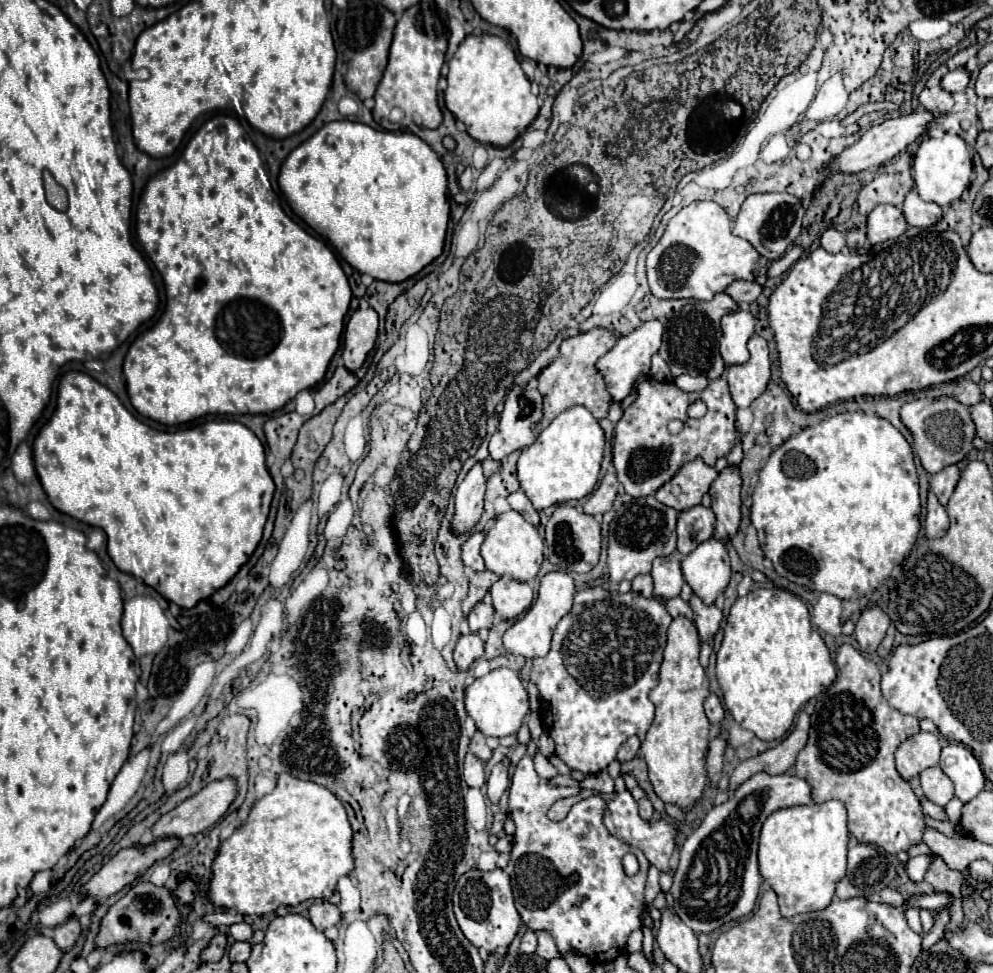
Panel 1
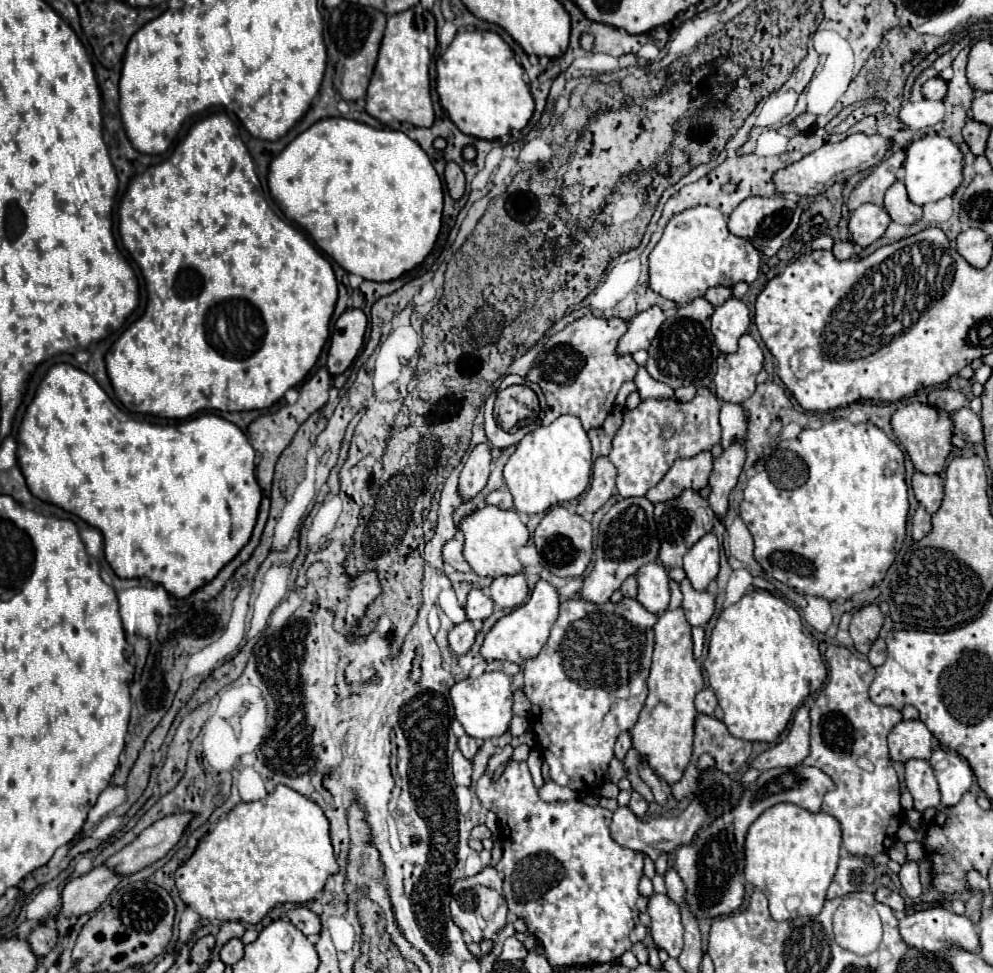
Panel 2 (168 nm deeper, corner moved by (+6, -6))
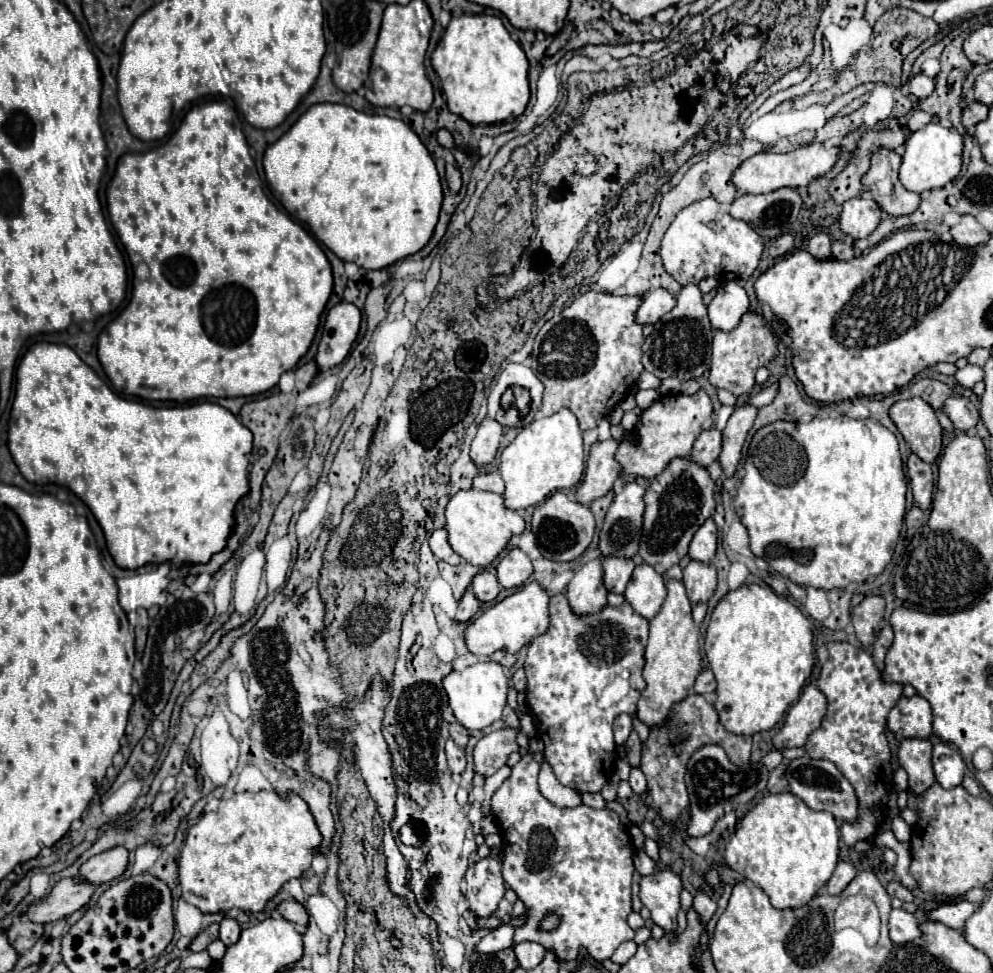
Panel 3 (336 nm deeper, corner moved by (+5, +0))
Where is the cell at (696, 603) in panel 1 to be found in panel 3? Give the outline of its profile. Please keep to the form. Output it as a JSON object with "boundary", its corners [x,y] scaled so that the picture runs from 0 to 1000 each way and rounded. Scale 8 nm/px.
{"boundary":[[[695,576],[695,580],[689,584],[687,598],[691,602],[697,621],[713,619],[713,615],[721,606],[721,584],[719,580],[707,580],[703,576]]]}

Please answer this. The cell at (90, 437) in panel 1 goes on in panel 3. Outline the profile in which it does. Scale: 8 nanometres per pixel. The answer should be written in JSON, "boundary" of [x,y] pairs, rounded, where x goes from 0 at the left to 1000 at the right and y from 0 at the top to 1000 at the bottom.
{"boundary":[[[36,351],[28,358],[28,362],[22,366],[18,380],[16,380],[16,405],[10,421],[8,432],[8,462],[20,481],[22,489],[30,495],[58,495],[68,499],[77,510],[81,510],[93,528],[97,530],[99,539],[105,545],[107,561],[115,573],[115,578],[121,584],[137,586],[145,580],[161,580],[161,578],[209,578],[213,569],[222,567],[228,561],[228,555],[236,541],[236,520],[238,516],[250,508],[250,479],[252,479],[252,465],[254,465],[254,444],[228,419],[222,415],[210,412],[198,412],[187,417],[149,417],[141,412],[130,411],[111,401],[111,397],[89,376],[85,374],[79,364],[66,356],[66,354],[48,354],[48,351]]]}

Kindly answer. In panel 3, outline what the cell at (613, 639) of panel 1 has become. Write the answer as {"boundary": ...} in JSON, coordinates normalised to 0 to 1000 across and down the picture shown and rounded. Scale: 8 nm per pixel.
{"boundary":[[[558,610],[552,623],[554,643],[546,654],[540,654],[530,672],[528,689],[532,697],[530,721],[542,742],[542,756],[548,763],[548,775],[560,795],[560,800],[578,810],[582,816],[604,814],[616,798],[620,781],[620,765],[616,754],[616,742],[622,734],[640,732],[640,721],[649,709],[649,664],[653,658],[653,637],[642,633],[634,621],[622,625],[610,623],[604,631],[580,633],[568,610]]]}

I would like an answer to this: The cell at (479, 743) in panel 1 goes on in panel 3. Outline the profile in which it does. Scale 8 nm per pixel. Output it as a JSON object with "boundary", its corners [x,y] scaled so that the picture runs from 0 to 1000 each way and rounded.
{"boundary":[[[461,742],[453,744],[453,758],[459,763],[459,767],[463,769],[469,769],[469,763],[471,763],[471,750],[467,746],[463,746]]]}

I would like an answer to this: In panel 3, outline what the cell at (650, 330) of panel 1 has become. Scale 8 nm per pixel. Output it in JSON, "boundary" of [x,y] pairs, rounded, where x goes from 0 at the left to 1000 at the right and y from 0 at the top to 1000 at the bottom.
{"boundary":[[[659,296],[649,304],[647,314],[642,317],[642,331],[645,333],[653,333],[653,331],[663,331],[671,321],[675,321],[681,314],[681,306],[671,300],[669,296]]]}

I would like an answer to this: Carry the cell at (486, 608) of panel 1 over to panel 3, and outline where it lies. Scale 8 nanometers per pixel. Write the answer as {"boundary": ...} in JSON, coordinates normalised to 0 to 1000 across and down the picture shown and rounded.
{"boundary":[[[497,586],[481,588],[477,592],[477,596],[475,596],[475,608],[479,610],[479,615],[483,619],[495,619],[504,608],[504,600],[502,600],[499,588]]]}

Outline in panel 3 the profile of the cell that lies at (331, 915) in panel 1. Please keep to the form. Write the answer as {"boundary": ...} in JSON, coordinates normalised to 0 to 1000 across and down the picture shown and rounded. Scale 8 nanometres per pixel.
{"boundary":[[[286,925],[286,927],[280,929],[278,935],[282,937],[284,943],[292,946],[300,954],[306,954],[310,950],[310,937],[308,937],[308,933],[304,929],[300,929],[298,925]]]}

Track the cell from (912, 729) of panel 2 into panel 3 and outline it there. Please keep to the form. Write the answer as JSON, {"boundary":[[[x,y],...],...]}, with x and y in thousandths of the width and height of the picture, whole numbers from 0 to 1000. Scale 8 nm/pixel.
{"boundary":[[[924,713],[908,715],[894,734],[894,748],[904,758],[935,758],[939,752],[937,721]]]}

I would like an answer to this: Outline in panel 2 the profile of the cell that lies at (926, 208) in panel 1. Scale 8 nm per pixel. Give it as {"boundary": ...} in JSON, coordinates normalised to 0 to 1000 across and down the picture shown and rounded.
{"boundary":[[[901,187],[893,195],[891,214],[893,214],[897,226],[903,228],[903,230],[909,230],[909,232],[917,232],[917,230],[925,228],[927,222],[930,222],[930,214],[915,208],[915,201],[911,197],[911,189],[909,187]]]}

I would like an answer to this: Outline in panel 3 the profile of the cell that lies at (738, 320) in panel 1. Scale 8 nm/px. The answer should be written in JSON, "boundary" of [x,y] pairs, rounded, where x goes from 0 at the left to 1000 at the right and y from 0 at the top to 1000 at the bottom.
{"boundary":[[[743,288],[729,290],[719,308],[713,312],[713,327],[723,339],[737,339],[743,335],[747,323],[753,321],[753,302]]]}

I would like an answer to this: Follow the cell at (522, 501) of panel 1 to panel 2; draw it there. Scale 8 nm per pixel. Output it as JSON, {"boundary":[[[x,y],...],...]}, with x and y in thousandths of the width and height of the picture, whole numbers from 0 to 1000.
{"boundary":[[[498,504],[488,514],[490,518],[496,518],[505,524],[517,524],[517,510],[513,508],[513,504]]]}

